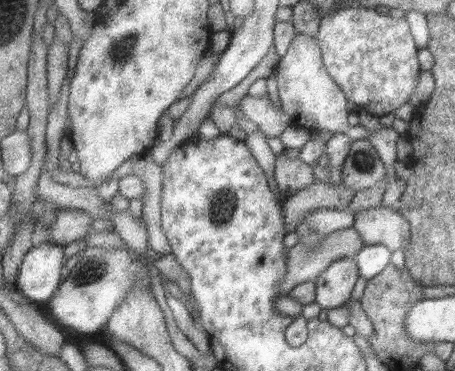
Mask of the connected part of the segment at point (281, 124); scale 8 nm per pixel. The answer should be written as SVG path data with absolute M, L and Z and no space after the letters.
M267 94L264 96L245 95L235 108L236 118L245 118L254 121L259 130L266 133L268 137L280 137L287 127L294 125L290 115L284 110L279 110Z

